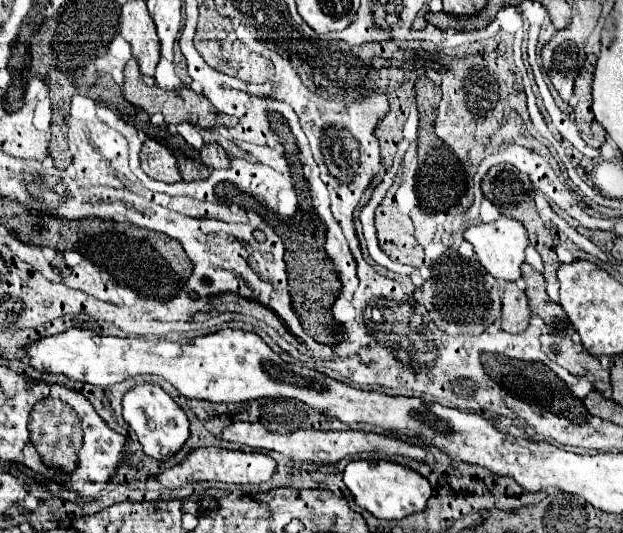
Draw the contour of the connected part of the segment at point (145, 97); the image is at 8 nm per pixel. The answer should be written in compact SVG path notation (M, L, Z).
M131 58L127 64L125 64L125 82L123 82L123 92L125 92L125 98L143 108L147 114L163 114L165 116L165 122L169 124L179 124L179 122L191 122L191 124L197 124L201 128L209 128L209 126L217 126L217 124L223 124L223 118L217 116L217 110L213 108L213 104L203 96L203 94L197 94L195 90L187 88L187 86L181 86L181 88L175 88L175 90L161 90L157 84L149 86L145 80L143 80L143 74L139 72L139 66L137 66L137 60Z

